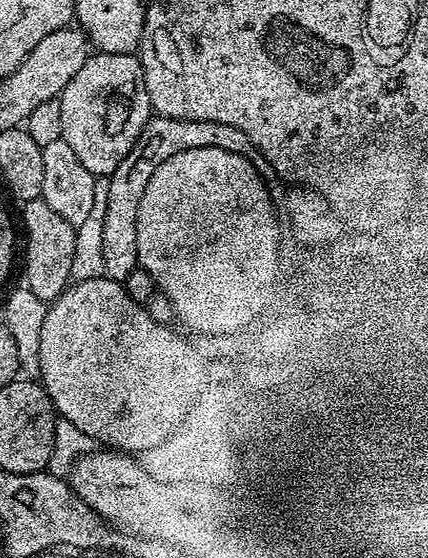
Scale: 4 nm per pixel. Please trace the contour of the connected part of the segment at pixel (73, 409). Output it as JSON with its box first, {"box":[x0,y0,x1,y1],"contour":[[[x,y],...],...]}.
{"box":[39,275,206,454],"contour":[[[103,275],[91,281],[79,281],[66,287],[65,291],[48,305],[49,313],[47,318],[43,318],[41,337],[39,338],[39,362],[41,363],[39,383],[51,398],[60,419],[71,422],[76,428],[83,430],[83,434],[87,434],[98,445],[104,446],[106,449],[140,454],[152,448],[160,448],[161,444],[167,442],[167,438],[171,438],[174,430],[185,421],[185,415],[189,413],[190,406],[199,399],[203,385],[206,383],[205,364],[203,359],[201,360],[200,354],[193,349],[191,341],[184,340],[180,336],[182,333],[176,327],[173,329],[168,328],[165,324],[160,324],[147,309],[140,308],[129,297],[129,292],[125,287],[126,285],[122,281],[110,280],[108,276]]]}

